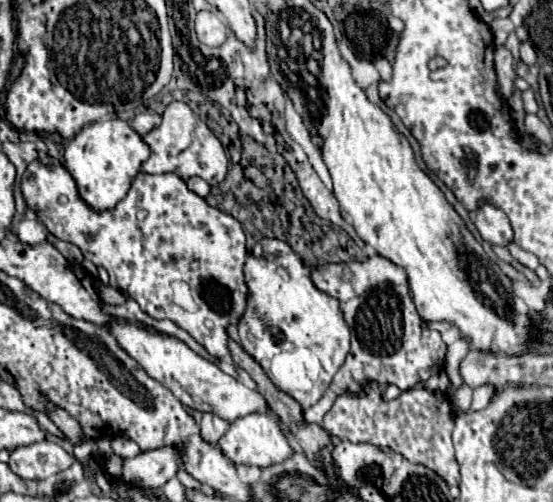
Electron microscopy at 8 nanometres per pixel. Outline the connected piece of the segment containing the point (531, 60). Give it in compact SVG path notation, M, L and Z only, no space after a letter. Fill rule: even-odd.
M524 41L524 43L520 45L520 59L522 59L526 65L536 65L536 51L534 51L534 47L532 47L528 41Z

